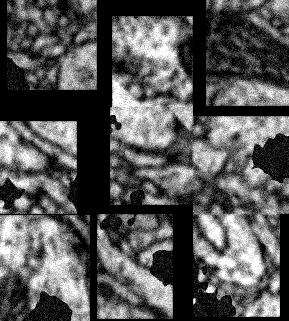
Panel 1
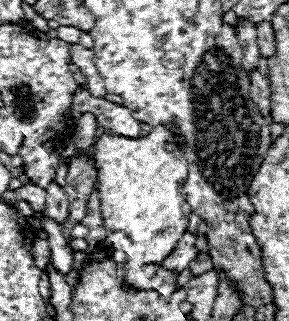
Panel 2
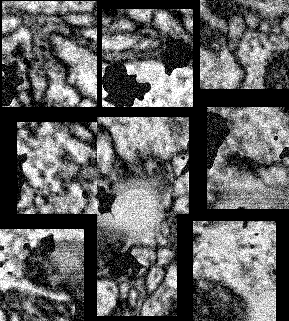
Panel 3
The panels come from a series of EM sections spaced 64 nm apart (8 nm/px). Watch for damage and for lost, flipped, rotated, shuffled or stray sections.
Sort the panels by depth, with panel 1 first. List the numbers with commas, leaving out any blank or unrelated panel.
1, 2, 3

